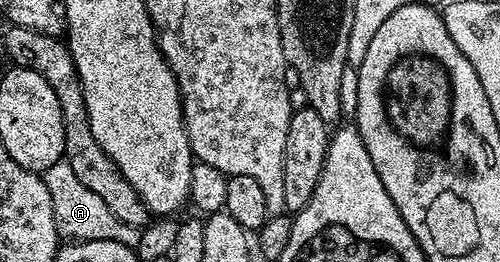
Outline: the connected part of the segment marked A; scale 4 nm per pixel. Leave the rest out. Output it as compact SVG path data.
M63 158L53 163L46 172L42 173L41 177L47 186L48 194L51 195L58 237L69 242L82 240L132 241L132 236L135 236L134 228L119 222L119 218L115 218L115 214L107 210L107 204L99 198L99 194L88 190L87 186L84 186L83 182L76 177L70 164Z

